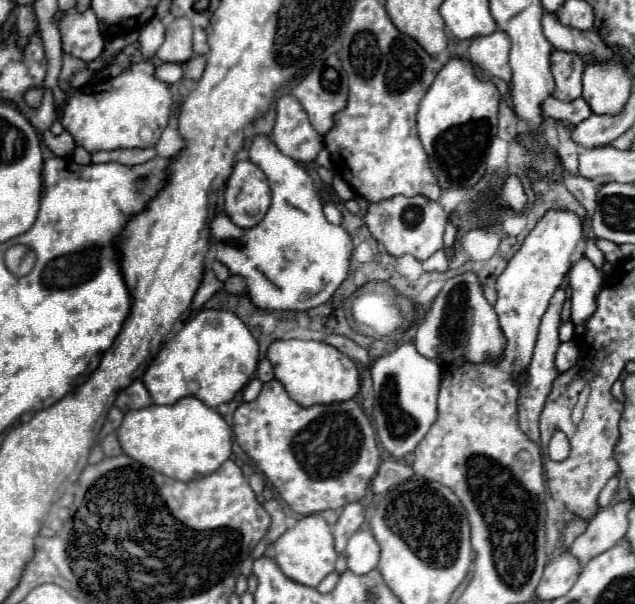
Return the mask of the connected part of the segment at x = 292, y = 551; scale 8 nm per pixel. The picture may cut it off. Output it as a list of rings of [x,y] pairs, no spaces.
[[[310,514],[298,520],[298,524],[290,530],[286,530],[274,544],[272,556],[282,568],[282,572],[292,578],[294,582],[300,582],[304,586],[316,588],[330,572],[334,572],[334,564],[338,558],[338,552],[334,548],[334,536],[332,528],[320,514]]]

